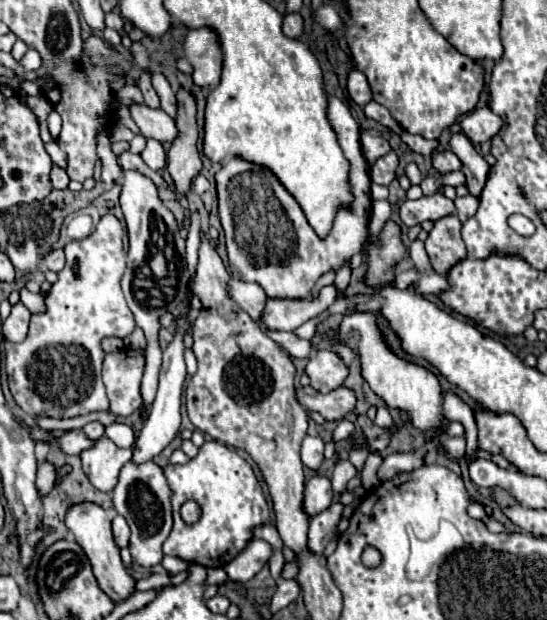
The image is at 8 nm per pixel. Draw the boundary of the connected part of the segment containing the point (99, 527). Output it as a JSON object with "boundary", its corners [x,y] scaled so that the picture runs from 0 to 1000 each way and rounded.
{"boundary":[[[143,810],[143,813],[132,813],[121,823],[121,848],[135,861],[139,874],[150,881],[150,887],[157,890],[183,948],[208,971],[230,968],[245,955],[245,932],[230,923],[230,913],[219,903],[219,887],[208,877],[205,855],[201,855],[201,829],[186,816],[179,816],[172,810]]]}

